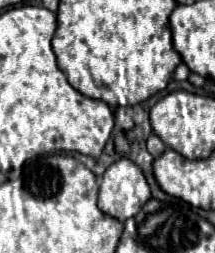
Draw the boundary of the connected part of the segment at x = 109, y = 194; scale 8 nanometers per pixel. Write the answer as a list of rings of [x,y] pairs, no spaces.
[[[127,158],[111,164],[99,186],[99,210],[119,222],[129,220],[151,198],[143,172]]]

